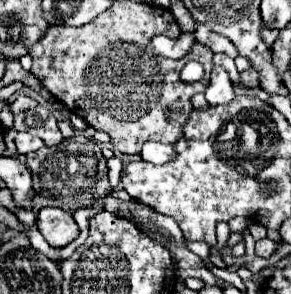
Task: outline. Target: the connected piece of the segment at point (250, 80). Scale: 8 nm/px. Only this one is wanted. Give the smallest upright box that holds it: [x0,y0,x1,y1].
[240,67,260,87]

